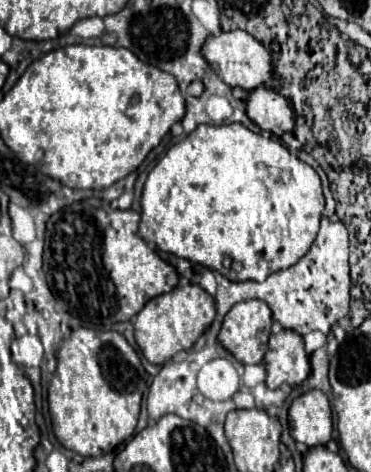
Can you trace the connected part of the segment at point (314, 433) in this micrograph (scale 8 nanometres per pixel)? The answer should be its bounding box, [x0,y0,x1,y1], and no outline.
[288,389,332,447]

